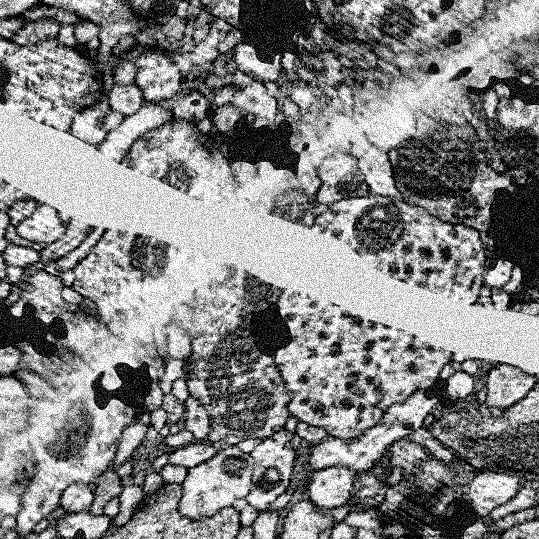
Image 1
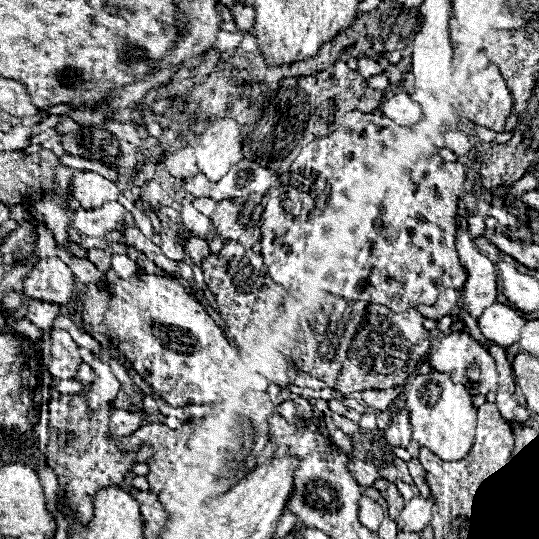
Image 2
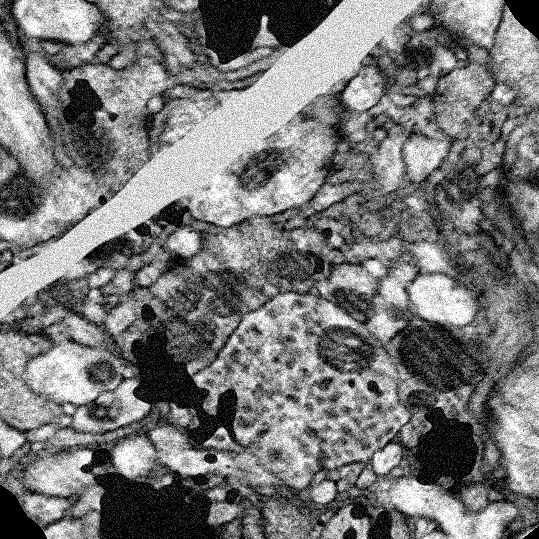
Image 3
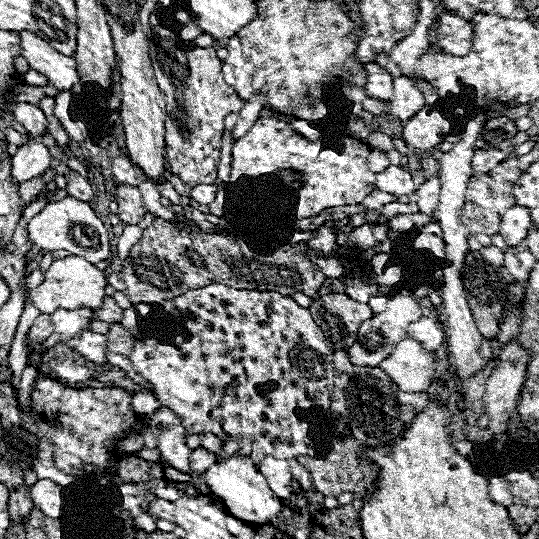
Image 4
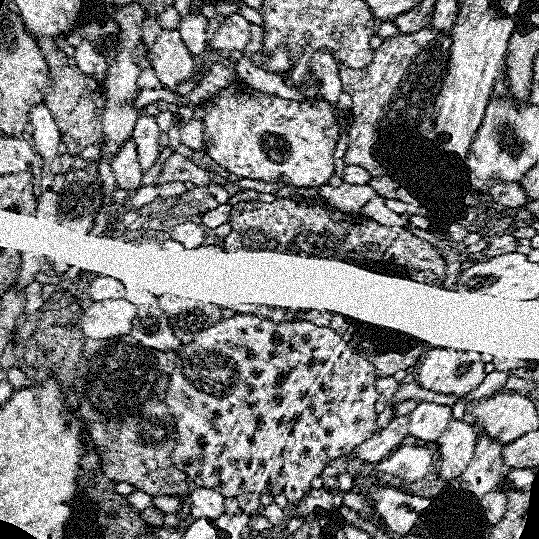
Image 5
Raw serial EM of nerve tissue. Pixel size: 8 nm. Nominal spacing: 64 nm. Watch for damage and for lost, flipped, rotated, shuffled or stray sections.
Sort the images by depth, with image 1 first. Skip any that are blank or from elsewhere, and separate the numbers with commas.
1, 3, 2, 5, 4

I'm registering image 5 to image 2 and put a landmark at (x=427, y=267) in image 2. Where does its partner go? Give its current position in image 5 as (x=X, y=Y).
(x=352, y=411)

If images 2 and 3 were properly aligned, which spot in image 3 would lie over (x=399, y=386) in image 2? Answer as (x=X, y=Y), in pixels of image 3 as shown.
(x=123, y=346)

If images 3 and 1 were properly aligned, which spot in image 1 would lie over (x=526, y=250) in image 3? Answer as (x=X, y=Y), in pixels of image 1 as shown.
(x=385, y=50)

